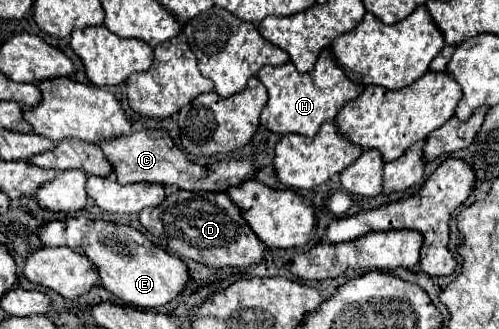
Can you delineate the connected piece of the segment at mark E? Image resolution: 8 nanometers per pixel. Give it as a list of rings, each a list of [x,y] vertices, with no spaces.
[[[69,217],[61,221],[51,221],[41,227],[39,233],[43,245],[49,247],[71,247],[79,253],[85,253],[93,265],[99,269],[101,285],[123,299],[129,305],[153,309],[167,305],[179,297],[187,283],[191,281],[189,267],[177,257],[165,251],[163,247],[151,243],[143,233],[131,225],[117,225],[109,221],[91,221],[85,217]]]

